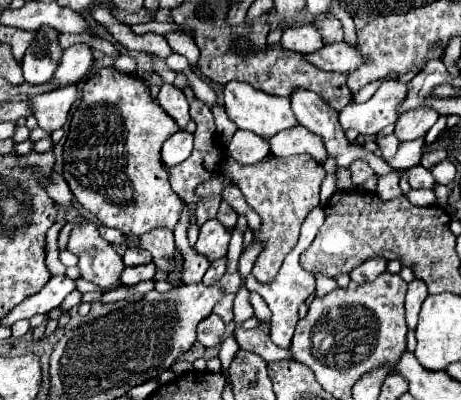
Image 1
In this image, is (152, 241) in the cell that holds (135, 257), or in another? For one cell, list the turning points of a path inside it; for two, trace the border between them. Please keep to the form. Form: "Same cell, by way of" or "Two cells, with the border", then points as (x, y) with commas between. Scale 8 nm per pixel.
Two cells, with the border (128, 248), (141, 248), (145, 251), (150, 252), (150, 254), (152, 255), (153, 263)

